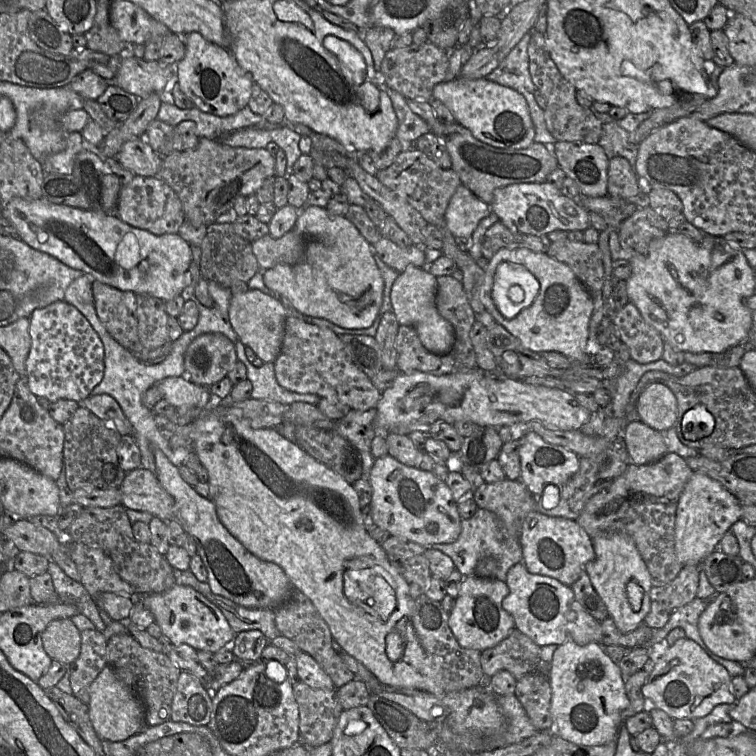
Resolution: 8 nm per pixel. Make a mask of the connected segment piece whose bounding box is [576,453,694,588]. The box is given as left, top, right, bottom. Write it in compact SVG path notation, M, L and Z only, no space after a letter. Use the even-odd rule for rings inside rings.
M667 453L658 461L650 463L650 464L646 464L646 465L629 464L622 475L620 475L617 479L615 479L608 487L603 489L599 493L595 494L586 503L584 509L582 510L581 514L576 519L576 521L582 528L585 529L585 531L591 537L594 537L601 532L620 532L620 533L630 536L633 539L644 562L646 563L646 566L651 575L652 585L655 588L663 588L677 577L677 575L679 574L683 566L681 562L679 561L676 555L676 551L675 551L675 520L676 520L676 511L677 511L677 506L678 506L680 495L683 492L685 485L687 484L688 480L690 479L693 473L694 471L689 467L685 459L676 453Z

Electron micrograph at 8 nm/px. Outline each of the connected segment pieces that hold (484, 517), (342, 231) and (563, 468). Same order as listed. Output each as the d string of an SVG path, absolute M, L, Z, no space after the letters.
M479 508L471 518L461 520L461 534L455 542L432 544L426 548L439 550L449 556L453 560L456 570L464 577L475 575L476 565L483 557L491 556L498 561L494 579L504 582L508 570L515 564L523 563L519 539L506 537L498 517L493 512L482 508Z
M304 206L300 209L294 231L308 241L303 260L293 265L277 264L262 270L265 285L307 316L326 319L342 328L370 327L380 314L384 290L384 280L376 263L373 245L344 216L334 215L318 206Z
M527 432L519 441L520 480L533 495L541 495L548 484L562 486L579 470L580 456L563 446L545 441L535 432Z

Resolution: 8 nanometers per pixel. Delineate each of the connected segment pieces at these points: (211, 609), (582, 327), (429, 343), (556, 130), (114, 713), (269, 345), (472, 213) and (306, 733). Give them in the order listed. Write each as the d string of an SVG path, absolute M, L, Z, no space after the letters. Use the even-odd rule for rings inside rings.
M175 584L167 591L144 595L141 603L153 614L164 641L173 645L187 644L197 651L214 654L222 649L230 649L234 641L234 632L220 608L190 586Z
M501 248L488 261L484 261L484 280L480 289L480 300L485 310L509 333L518 338L522 345L536 353L554 351L577 359L582 364L593 364L590 355L589 323L593 311L593 296L576 277L571 268L547 253L537 253L528 249ZM508 262L530 272L540 283L539 292L533 303L516 317L507 319L497 308L492 290L500 264Z
M408 267L394 281L390 300L392 312L400 325L416 330L422 344L433 354L447 354L455 342L454 328L437 311L435 297L437 277L428 272L425 267Z
M538 31L531 32L532 37L527 51L529 72L534 85L547 99L544 113L549 132L557 141L598 144L602 135L603 123L597 118L592 108L584 107L577 102L577 89L563 77L551 58L546 49L544 34Z
M107 665L93 681L89 694L88 708L90 720L101 741L124 741L147 727L141 699L132 687L129 687L118 677L110 665Z
M249 289L232 295L229 305L229 320L239 340L265 363L273 363L280 353L285 332L287 313L282 302L258 289Z
M461 184L450 199L444 222L455 238L470 239L480 221L490 213L490 204Z
M298 681L293 694L299 709L299 743L316 748L331 742L343 711L336 690L314 689Z

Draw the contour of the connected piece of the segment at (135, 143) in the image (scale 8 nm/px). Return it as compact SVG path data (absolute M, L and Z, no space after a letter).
M143 135L126 141L116 155L116 159L124 168L142 177L158 176L162 158L152 149Z

